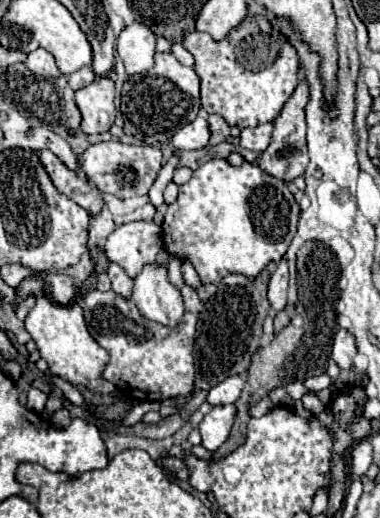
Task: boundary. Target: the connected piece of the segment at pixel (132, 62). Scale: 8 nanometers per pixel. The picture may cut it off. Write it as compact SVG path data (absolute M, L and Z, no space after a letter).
M135 21L119 33L115 49L129 75L149 71L149 67L153 67L155 35L147 25Z

